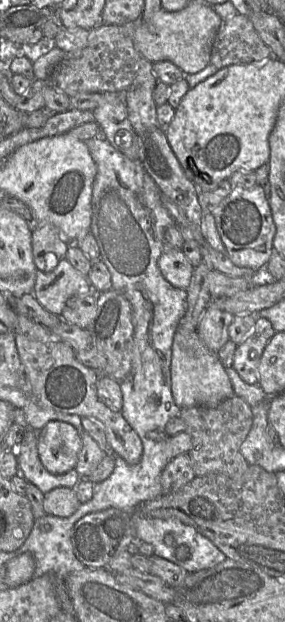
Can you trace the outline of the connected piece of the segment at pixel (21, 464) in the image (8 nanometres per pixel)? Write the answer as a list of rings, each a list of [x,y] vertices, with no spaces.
[[[27,429],[24,439],[16,449],[19,473],[28,482],[35,485],[43,494],[58,487],[74,488],[80,476],[74,469],[62,475],[49,473],[42,465],[38,453],[38,432]]]

